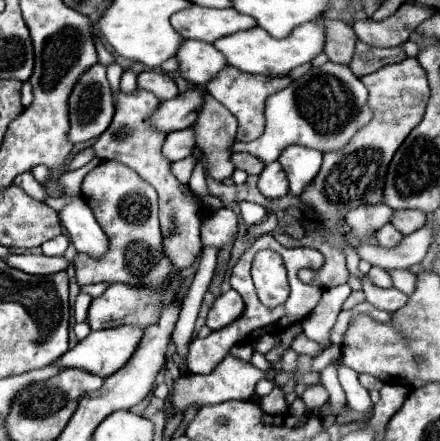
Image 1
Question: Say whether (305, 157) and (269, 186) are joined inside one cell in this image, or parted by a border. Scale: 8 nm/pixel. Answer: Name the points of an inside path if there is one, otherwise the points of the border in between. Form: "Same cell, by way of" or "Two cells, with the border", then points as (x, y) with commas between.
Two cells, with the border (278, 161), (281, 164), (281, 167), (284, 169), (284, 172), (286, 172), (286, 176), (288, 177), (289, 192)

